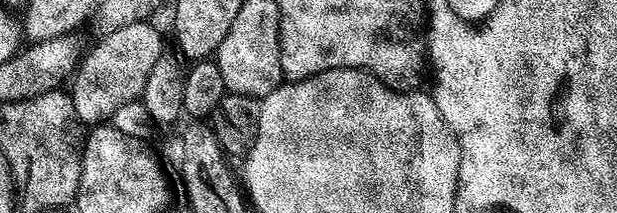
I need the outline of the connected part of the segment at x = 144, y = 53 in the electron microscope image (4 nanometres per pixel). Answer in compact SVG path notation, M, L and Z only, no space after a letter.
M138 20L129 26L112 28L106 33L104 40L99 41L92 49L88 49L75 75L69 84L69 95L73 102L80 121L87 126L99 126L110 121L113 113L125 102L133 102L142 97L145 82L149 82L149 74L153 74L153 66L165 55L163 36L154 28L154 23Z

